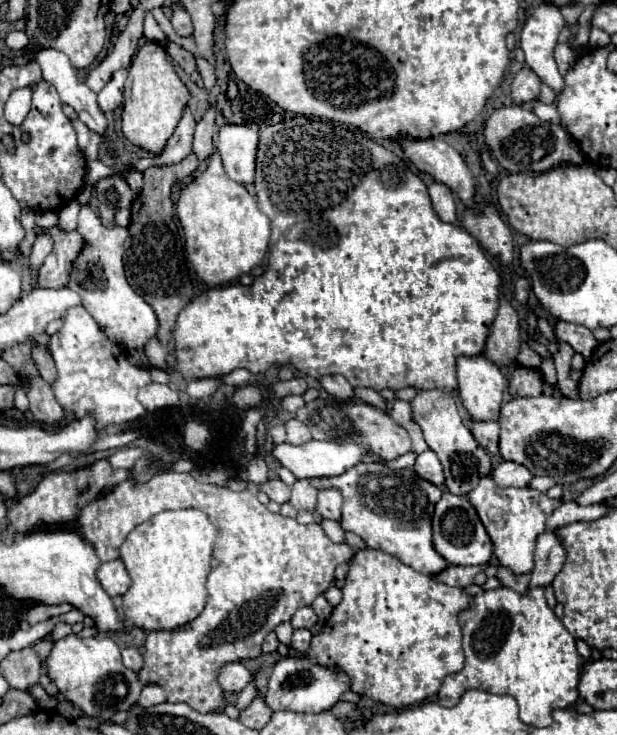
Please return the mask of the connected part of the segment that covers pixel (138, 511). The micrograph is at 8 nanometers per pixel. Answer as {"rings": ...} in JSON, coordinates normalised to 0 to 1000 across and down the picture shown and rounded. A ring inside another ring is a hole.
{"rings":[[[287,642],[251,645],[245,653],[232,659],[212,653],[196,656],[180,672],[170,672],[160,680],[147,683],[141,691],[135,691],[128,716],[135,729],[151,743],[157,743],[160,762],[173,765],[193,759],[193,746],[203,729],[219,716],[225,716],[229,710],[241,707],[245,702],[264,694],[284,694],[284,691],[323,691],[339,702],[339,707],[352,718],[352,737],[345,746],[345,756],[355,762],[355,770],[342,776],[335,786],[339,808],[335,808],[335,824],[326,833],[326,838],[319,838],[313,846],[287,857],[245,860],[238,865],[232,887],[232,909],[222,914],[222,920],[235,933],[238,931],[264,933],[264,939],[271,941],[271,955],[300,955],[319,969],[345,969],[365,958],[361,939],[348,925],[355,909],[368,901],[417,895],[423,890],[423,876],[429,865],[439,857],[446,857],[449,849],[472,844],[481,827],[504,824],[507,816],[536,797],[546,767],[572,759],[575,751],[562,740],[540,740],[514,710],[491,716],[481,707],[436,697],[433,688],[426,688],[407,667],[378,669],[371,664],[326,659],[310,645],[287,645]]]}

